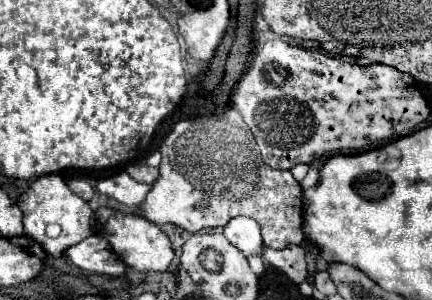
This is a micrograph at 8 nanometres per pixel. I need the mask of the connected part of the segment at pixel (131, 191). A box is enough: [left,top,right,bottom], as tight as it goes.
[97,172,151,208]

